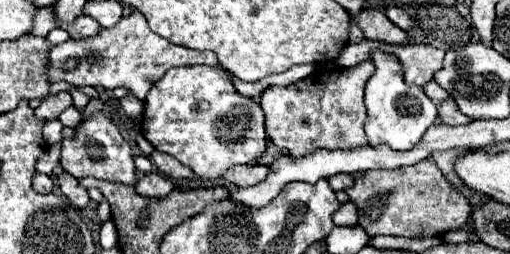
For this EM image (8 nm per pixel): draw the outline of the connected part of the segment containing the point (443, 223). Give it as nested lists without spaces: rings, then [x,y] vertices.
[[[431,157],[399,169],[375,169],[361,173],[353,187],[345,191],[357,205],[357,225],[365,229],[369,237],[377,235],[403,235],[403,237],[433,237],[459,229],[469,213],[469,201],[455,191],[443,173],[437,169]]]

